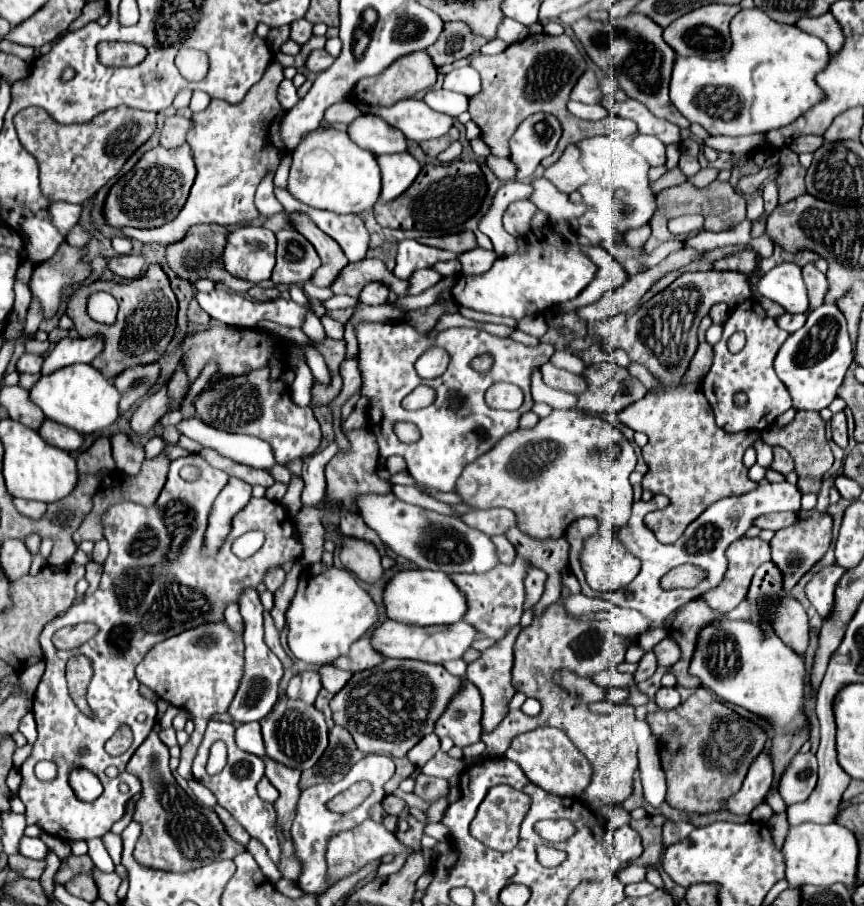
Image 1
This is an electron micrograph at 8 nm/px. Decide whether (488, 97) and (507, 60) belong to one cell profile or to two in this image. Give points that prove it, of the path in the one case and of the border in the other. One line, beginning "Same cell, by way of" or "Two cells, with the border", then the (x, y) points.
Same cell, by way of (493, 88)

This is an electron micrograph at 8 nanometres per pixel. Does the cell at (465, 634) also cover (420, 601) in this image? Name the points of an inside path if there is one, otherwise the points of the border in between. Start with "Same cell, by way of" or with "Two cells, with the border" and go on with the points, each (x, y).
Two cells, with the border (385, 618), (395, 620), (395, 622), (402, 622), (403, 624), (424, 627), (436, 625), (453, 625), (455, 624), (455, 622), (463, 621)

